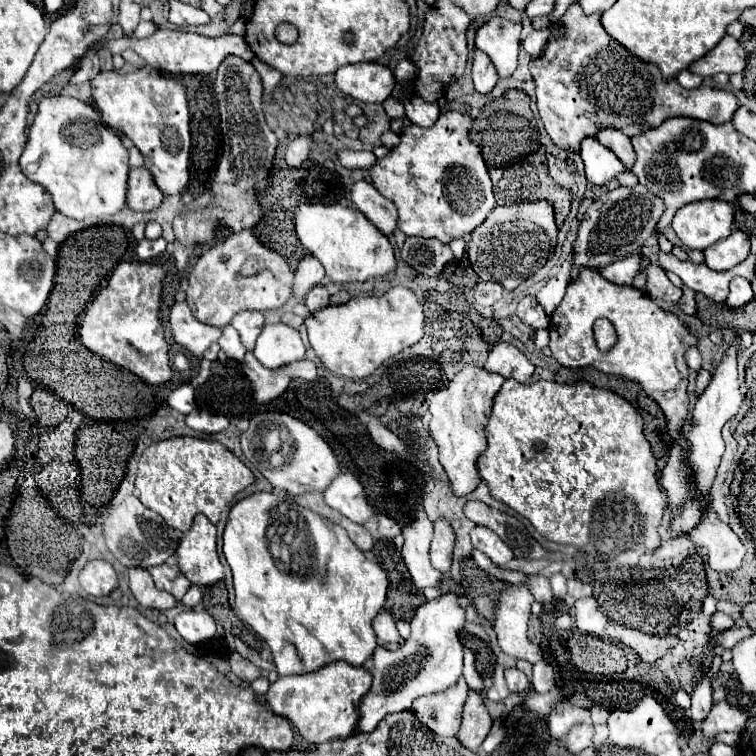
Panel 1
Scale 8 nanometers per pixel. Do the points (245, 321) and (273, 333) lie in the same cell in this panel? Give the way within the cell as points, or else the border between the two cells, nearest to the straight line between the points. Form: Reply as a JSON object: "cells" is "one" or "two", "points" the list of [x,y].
{"cells":"two","points":[[252,351],[254,349],[256,340],[258,339],[258,336],[262,333],[263,327],[265,326],[265,323],[267,321]]}

